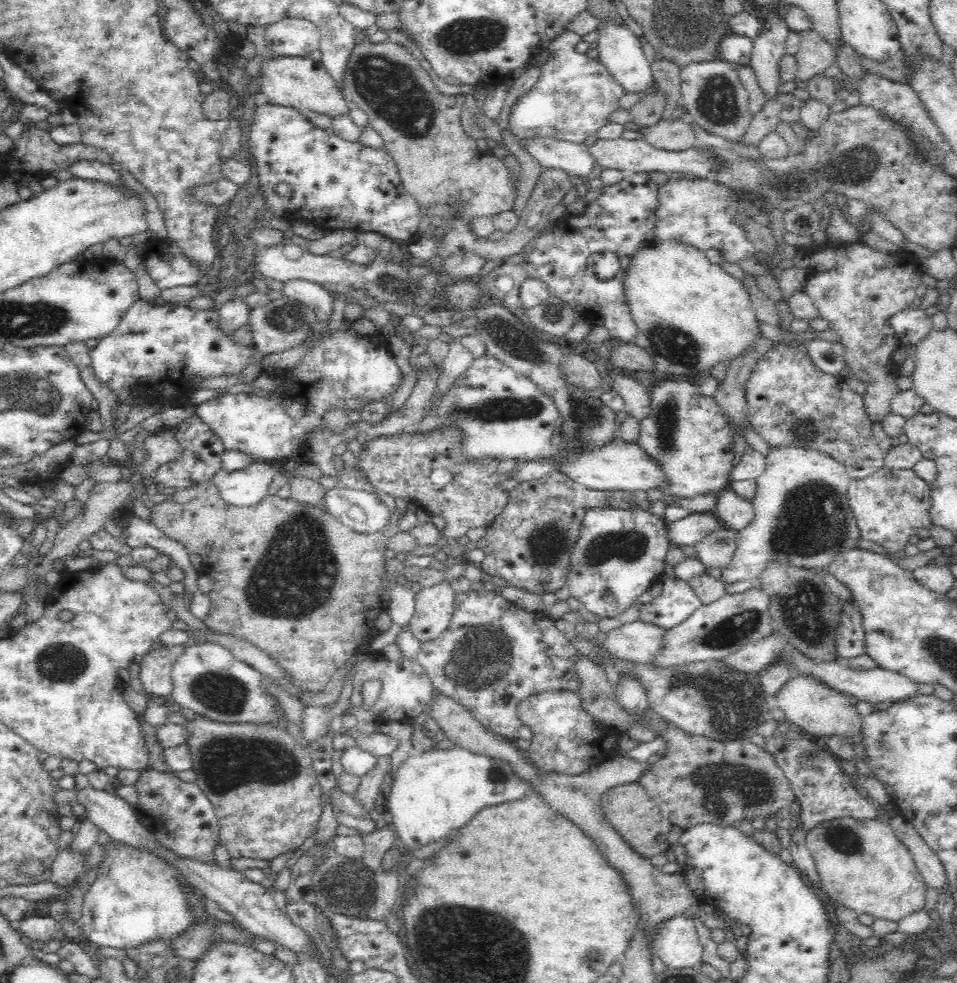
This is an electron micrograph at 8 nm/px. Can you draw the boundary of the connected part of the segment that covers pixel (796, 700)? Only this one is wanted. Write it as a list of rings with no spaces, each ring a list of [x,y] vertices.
[[[796,676],[790,678],[788,684],[780,690],[775,699],[776,706],[785,713],[785,720],[794,727],[805,730],[807,733],[820,736],[820,738],[832,738],[838,736],[844,742],[852,746],[864,745],[863,717],[856,706],[850,704],[843,693],[831,690],[819,682],[815,682],[809,676]]]

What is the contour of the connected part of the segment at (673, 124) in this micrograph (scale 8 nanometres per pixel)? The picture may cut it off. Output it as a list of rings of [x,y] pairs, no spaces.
[[[660,119],[648,127],[645,141],[657,149],[682,151],[696,146],[696,135],[686,120]]]

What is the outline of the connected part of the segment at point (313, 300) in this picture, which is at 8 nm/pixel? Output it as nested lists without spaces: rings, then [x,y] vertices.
[[[302,278],[287,280],[282,286],[282,294],[290,299],[303,302],[313,310],[318,319],[330,320],[333,298],[325,286]]]

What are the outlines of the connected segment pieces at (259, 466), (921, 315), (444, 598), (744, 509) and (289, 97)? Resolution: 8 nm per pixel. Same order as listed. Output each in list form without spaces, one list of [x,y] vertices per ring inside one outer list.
[[[258,462],[230,472],[218,484],[221,498],[233,506],[255,508],[258,503],[266,500],[272,479],[279,473],[278,466]]]
[[[905,308],[890,318],[890,325],[897,332],[897,339],[903,347],[914,346],[926,333],[932,329],[928,323],[926,311],[918,308]]]
[[[448,580],[423,586],[415,598],[415,611],[406,629],[426,642],[438,638],[450,624],[455,601],[454,585]]]
[[[724,488],[717,495],[713,513],[723,526],[738,532],[752,520],[753,503],[738,496],[734,490]]]
[[[282,56],[264,58],[260,62],[261,92],[270,99],[270,103],[294,107],[303,112],[314,110],[328,115],[348,113],[351,103],[344,94],[338,91],[334,79],[321,62],[316,62],[305,56]]]

